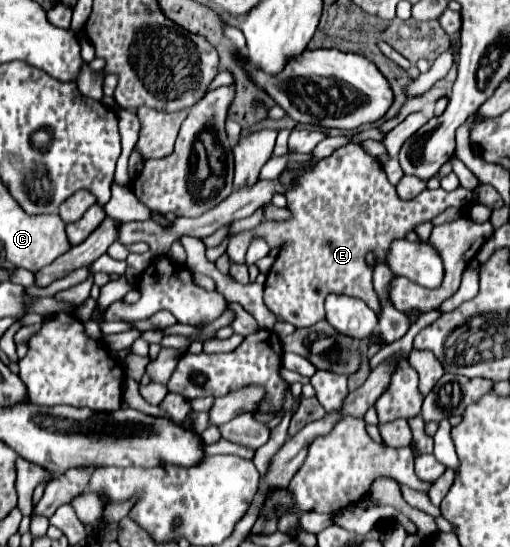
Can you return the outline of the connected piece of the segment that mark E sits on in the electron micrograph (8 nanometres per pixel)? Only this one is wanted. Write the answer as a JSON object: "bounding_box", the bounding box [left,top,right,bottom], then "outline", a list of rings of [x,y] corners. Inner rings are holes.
{"bounding_box":[230,145,472,327],"outline":[[[344,145],[298,175],[284,171],[280,183],[288,187],[284,195],[288,199],[290,219],[262,221],[250,231],[232,235],[230,259],[244,263],[252,239],[263,238],[271,249],[278,249],[278,257],[264,285],[264,301],[280,321],[288,321],[294,327],[310,327],[322,321],[324,299],[330,293],[358,297],[378,311],[378,299],[372,289],[374,265],[366,263],[366,255],[374,253],[376,263],[386,263],[392,241],[406,239],[416,225],[432,221],[446,207],[462,207],[472,201],[472,193],[464,187],[452,193],[442,187],[426,189],[422,195],[402,201],[386,177],[384,163],[364,153],[360,145]]]}

